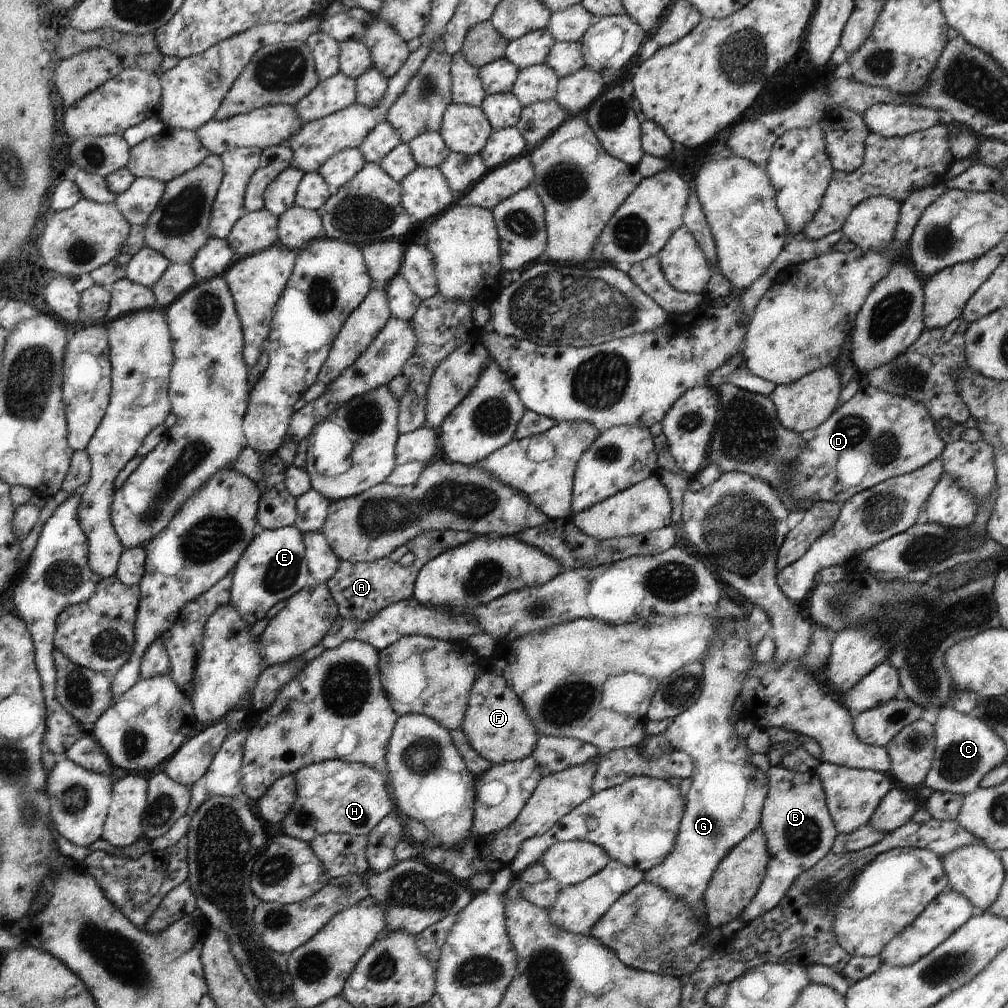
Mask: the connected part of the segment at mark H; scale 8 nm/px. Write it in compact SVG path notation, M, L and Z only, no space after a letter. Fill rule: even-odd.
M332 759L310 764L294 773L296 802L282 820L282 832L310 843L313 838L328 833L346 833L367 837L370 831L395 808L388 796L384 778L370 766L360 762Z

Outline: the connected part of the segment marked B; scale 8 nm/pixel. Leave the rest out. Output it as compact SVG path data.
M773 765L770 770L766 770L766 774L769 787L759 826L766 836L770 862L756 896L739 916L746 925L780 905L780 900L784 898L796 878L810 870L830 852L839 833L831 819L821 780L815 773L805 778L803 773L788 770L781 765Z

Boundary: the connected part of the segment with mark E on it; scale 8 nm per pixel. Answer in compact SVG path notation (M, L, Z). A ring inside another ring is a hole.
M295 525L264 529L257 533L246 547L233 572L229 605L238 610L238 614L248 626L254 626L274 604L288 600L313 582L305 557L302 533Z

